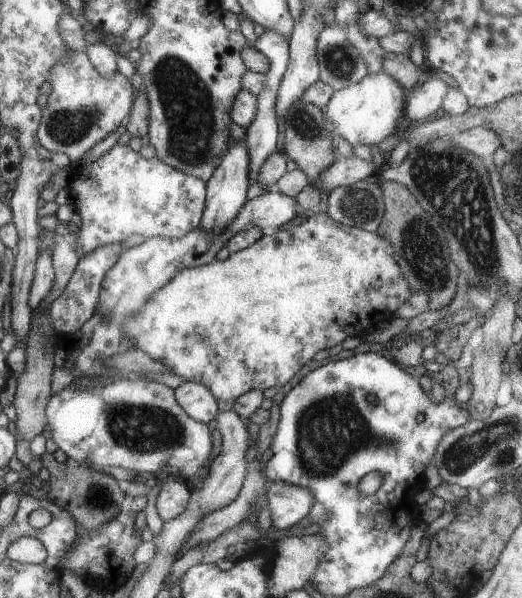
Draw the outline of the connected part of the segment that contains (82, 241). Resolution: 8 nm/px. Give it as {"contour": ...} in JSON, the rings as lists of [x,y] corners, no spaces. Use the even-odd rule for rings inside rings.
{"contour":[[[115,143],[109,150],[107,150],[103,155],[99,156],[95,161],[90,163],[85,163],[82,167],[71,173],[69,182],[67,184],[70,187],[70,190],[73,190],[73,209],[77,213],[77,216],[80,218],[80,224],[78,226],[79,230],[76,233],[74,240],[74,251],[78,254],[79,257],[84,257],[90,252],[93,252],[96,248],[100,246],[110,245],[110,244],[120,244],[126,238],[129,238],[131,234],[139,234],[143,236],[144,239],[151,237],[161,237],[168,239],[178,239],[181,238],[184,234],[187,234],[190,230],[196,229],[200,223],[200,216],[202,215],[202,210],[205,202],[206,195],[206,182],[203,182],[200,178],[197,178],[193,175],[185,174],[180,170],[174,169],[172,166],[161,162],[156,156],[151,158],[143,158],[139,154],[139,151],[133,151],[127,143],[120,144]]]}

